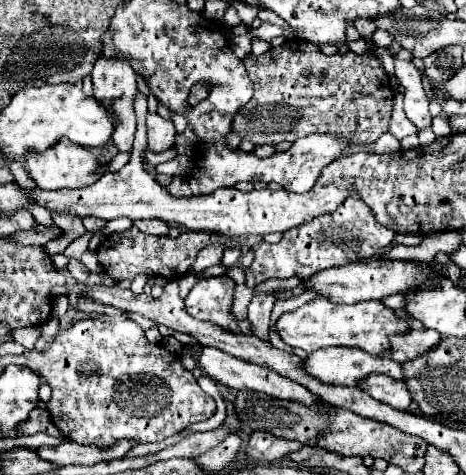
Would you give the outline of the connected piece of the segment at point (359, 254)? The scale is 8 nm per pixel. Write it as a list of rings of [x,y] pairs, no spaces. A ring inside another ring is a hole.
[[[349,192],[349,196],[335,212],[323,214],[299,228],[283,232],[283,238],[277,244],[257,242],[255,246],[251,246],[255,258],[245,272],[245,282],[249,288],[255,288],[257,284],[269,278],[307,278],[319,268],[331,268],[371,258],[371,248],[383,250],[393,242],[393,238],[395,232],[379,226],[367,204],[363,204],[363,200],[355,192]]]

